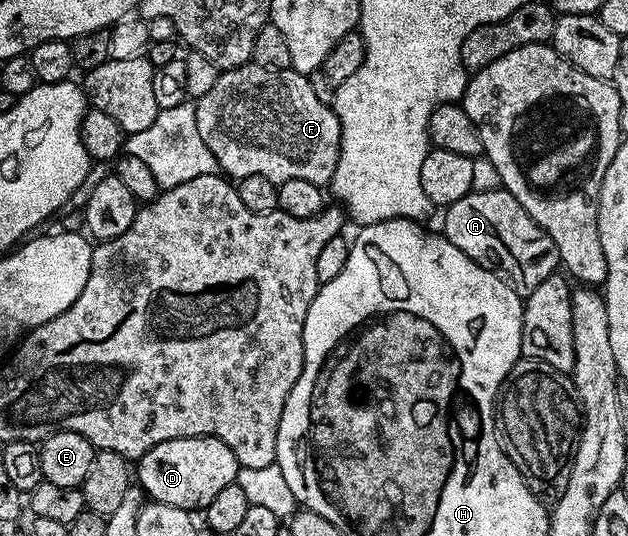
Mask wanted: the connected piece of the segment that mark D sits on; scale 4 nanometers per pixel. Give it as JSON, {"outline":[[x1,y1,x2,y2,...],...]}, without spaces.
{"outline":[[188,437,171,439,151,447,135,465,135,481,150,502,158,501,171,507,203,511,223,491,234,484,238,463,231,447,214,437]]}

